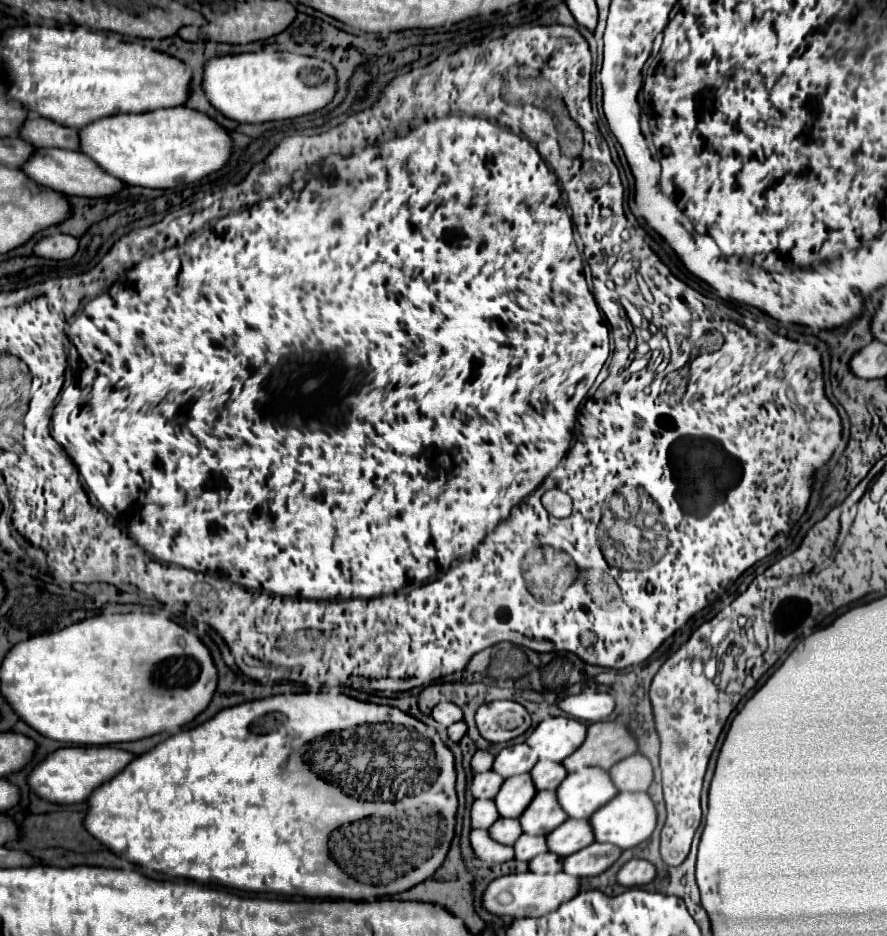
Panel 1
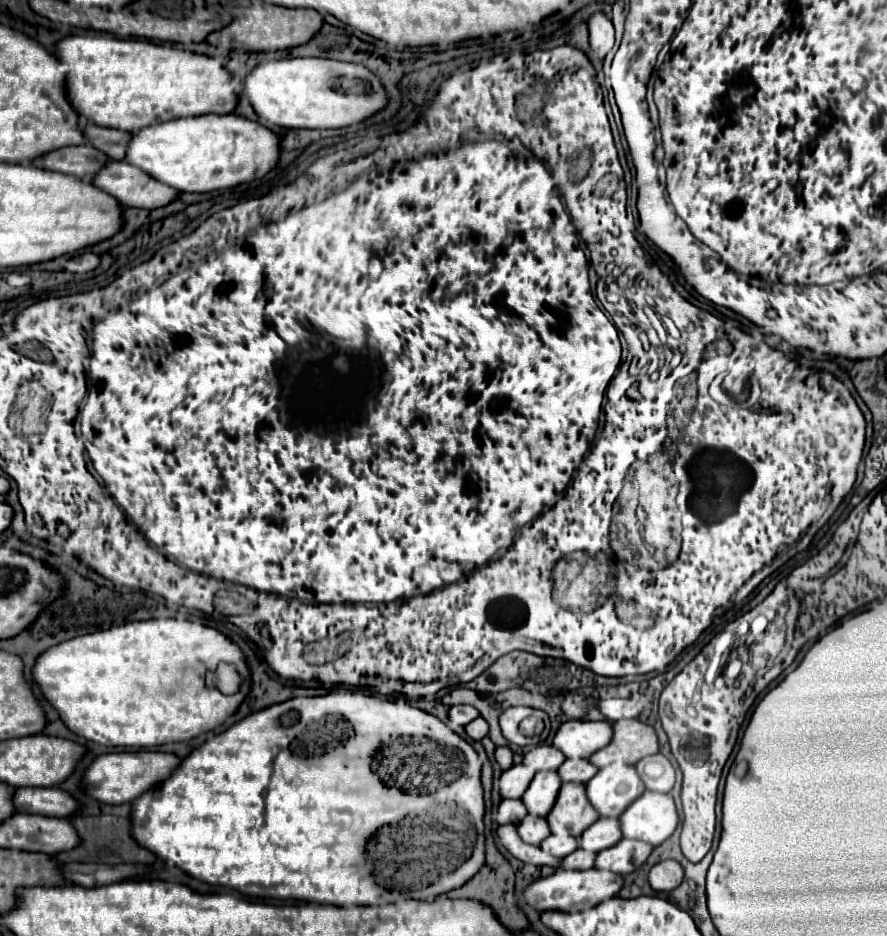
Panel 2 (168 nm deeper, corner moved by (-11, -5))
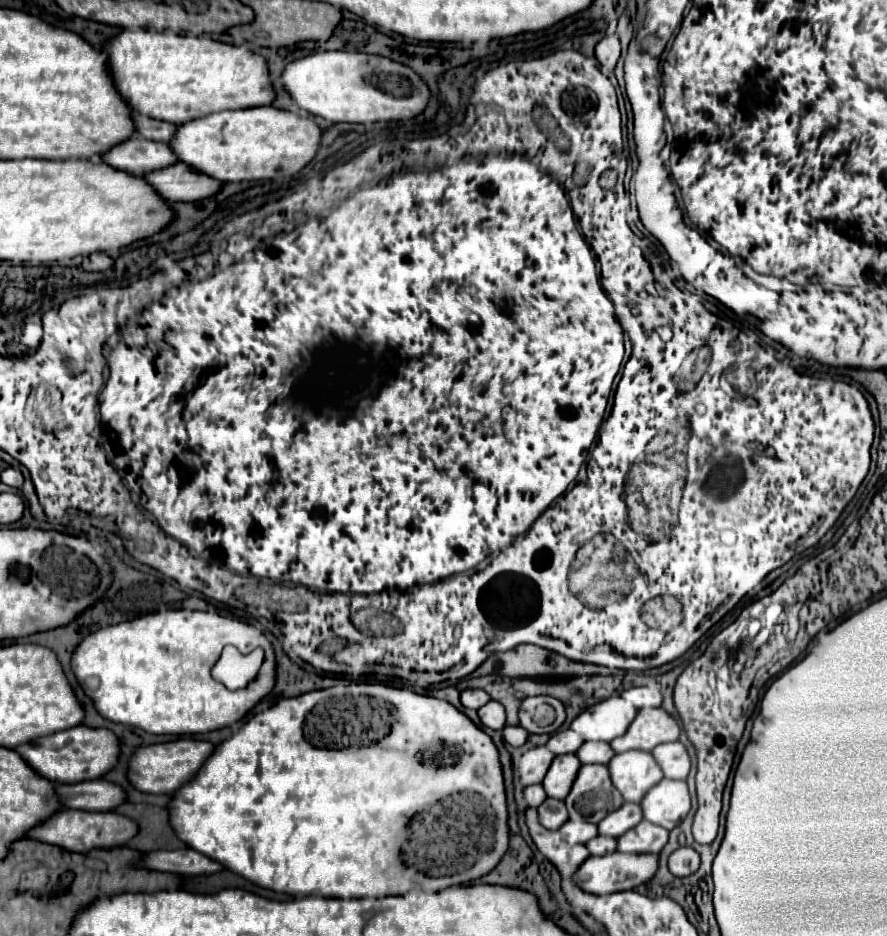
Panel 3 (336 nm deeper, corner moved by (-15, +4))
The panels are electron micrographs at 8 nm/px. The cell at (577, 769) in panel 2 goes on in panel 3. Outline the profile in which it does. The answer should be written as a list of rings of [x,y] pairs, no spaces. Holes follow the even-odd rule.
[[[587,741],[577,751],[577,757],[583,765],[585,763],[609,763],[613,755],[615,755],[615,751],[611,749],[611,745],[607,741]]]

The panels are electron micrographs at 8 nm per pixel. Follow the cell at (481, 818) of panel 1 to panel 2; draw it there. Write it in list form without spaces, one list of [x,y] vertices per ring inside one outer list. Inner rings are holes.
[[[503,800],[497,808],[497,824],[519,824],[527,816],[521,800]]]

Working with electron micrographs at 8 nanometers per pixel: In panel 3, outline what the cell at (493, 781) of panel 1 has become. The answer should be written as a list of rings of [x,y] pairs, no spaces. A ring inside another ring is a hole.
[[[541,745],[541,747],[533,747],[529,749],[519,763],[519,775],[521,775],[521,783],[523,785],[533,785],[533,783],[541,783],[551,761],[553,761],[553,753]]]

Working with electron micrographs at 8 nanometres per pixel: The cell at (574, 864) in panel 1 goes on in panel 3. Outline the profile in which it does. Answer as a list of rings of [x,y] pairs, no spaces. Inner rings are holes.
[[[643,819],[637,827],[619,837],[617,849],[623,853],[659,853],[665,847],[667,839],[667,829]]]

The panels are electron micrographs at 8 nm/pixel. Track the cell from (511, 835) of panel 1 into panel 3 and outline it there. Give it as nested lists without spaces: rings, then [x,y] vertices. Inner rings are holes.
[[[545,799],[545,803],[539,807],[539,821],[547,829],[559,829],[569,819],[565,801],[561,799]]]

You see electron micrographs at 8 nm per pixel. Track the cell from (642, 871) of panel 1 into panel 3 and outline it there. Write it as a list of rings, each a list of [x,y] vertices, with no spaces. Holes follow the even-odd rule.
[[[679,847],[669,857],[669,871],[675,877],[689,877],[699,869],[699,853],[691,847]]]

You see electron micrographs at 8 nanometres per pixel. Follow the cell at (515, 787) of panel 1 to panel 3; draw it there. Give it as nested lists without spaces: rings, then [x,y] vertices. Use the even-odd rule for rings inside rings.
[[[575,753],[557,755],[543,779],[543,787],[545,787],[547,795],[565,799],[579,773],[579,767],[581,767],[581,761],[575,757]]]

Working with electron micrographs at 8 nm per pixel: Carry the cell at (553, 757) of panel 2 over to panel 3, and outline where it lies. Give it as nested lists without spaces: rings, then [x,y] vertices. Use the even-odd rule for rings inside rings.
[[[567,729],[567,731],[555,733],[555,735],[549,739],[547,747],[549,747],[555,755],[561,755],[561,753],[575,753],[583,743],[585,743],[585,739],[583,739],[579,733],[575,733],[573,729]]]

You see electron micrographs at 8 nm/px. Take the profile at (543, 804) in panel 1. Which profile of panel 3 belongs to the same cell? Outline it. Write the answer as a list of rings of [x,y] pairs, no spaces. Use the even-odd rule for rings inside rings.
[[[583,765],[565,803],[571,821],[599,823],[623,805],[623,797],[613,787],[607,765]]]

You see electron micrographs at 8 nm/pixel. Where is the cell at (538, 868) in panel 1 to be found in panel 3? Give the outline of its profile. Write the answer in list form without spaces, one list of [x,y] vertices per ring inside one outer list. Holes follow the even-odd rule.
[[[599,835],[599,837],[595,837],[595,839],[591,839],[587,843],[587,849],[589,849],[591,855],[607,855],[607,853],[617,849],[617,839],[615,837]]]

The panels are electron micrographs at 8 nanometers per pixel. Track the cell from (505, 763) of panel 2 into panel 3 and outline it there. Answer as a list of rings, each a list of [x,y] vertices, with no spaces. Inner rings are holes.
[[[517,725],[517,727],[505,727],[505,729],[503,729],[503,737],[505,737],[505,741],[507,741],[511,747],[521,747],[521,745],[527,741],[529,733],[527,733],[521,725]]]

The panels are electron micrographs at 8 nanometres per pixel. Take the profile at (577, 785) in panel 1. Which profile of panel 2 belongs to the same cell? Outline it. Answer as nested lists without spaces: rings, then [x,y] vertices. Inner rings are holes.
[[[609,764],[585,784],[585,790],[587,800],[597,810],[599,818],[617,818],[645,792],[645,786],[641,778],[637,778],[635,766]]]

